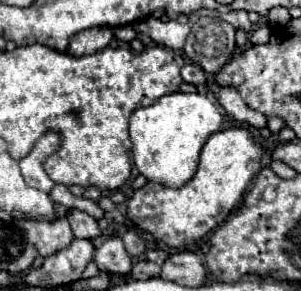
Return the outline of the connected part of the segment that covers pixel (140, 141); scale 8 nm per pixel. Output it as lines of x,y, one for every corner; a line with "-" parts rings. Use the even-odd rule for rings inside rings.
171,93
131,115
129,133
133,161
143,177
167,187
183,187
197,171
201,147
209,135
221,131
223,115
203,93

